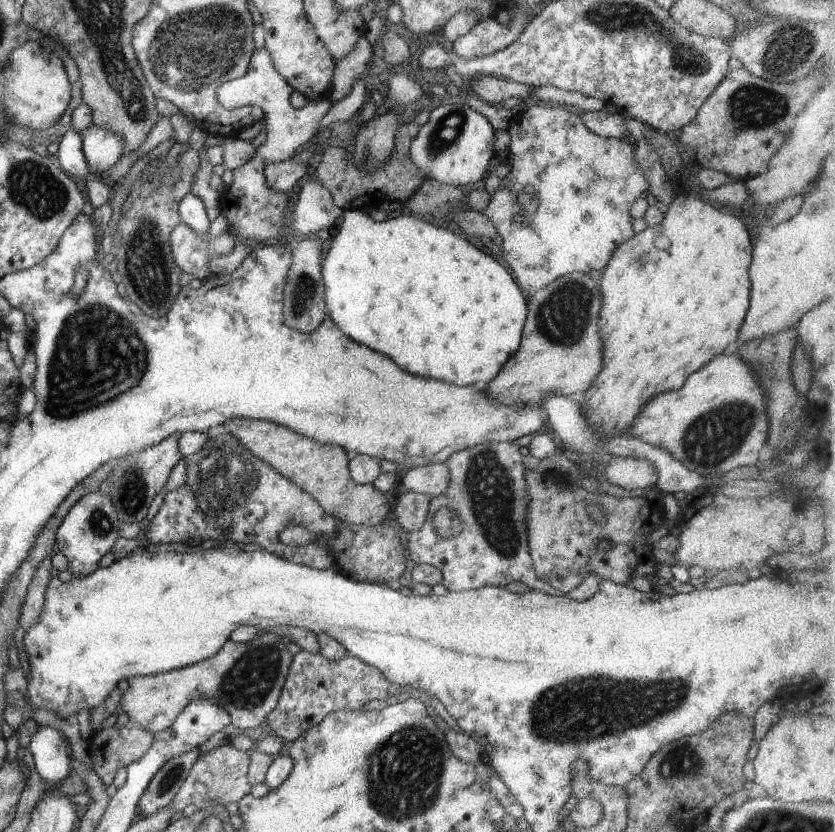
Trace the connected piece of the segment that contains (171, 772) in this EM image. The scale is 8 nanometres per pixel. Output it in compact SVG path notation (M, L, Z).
M192 749L168 760L157 770L138 801L139 814L152 815L170 805L199 756L199 749Z

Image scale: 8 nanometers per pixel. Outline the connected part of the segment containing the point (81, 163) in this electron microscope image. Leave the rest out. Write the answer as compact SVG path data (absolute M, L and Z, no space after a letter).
M70 129L59 142L58 160L59 166L70 176L85 179L91 178L92 173L82 152L82 134Z

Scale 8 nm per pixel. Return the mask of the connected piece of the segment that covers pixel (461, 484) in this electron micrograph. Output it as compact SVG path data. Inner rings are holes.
M513 441L487 442L455 452L444 462L450 473L449 489L439 497L432 497L429 504L427 519L422 528L404 535L404 547L409 566L434 565L442 573L442 584L448 591L471 591L480 587L504 587L510 582L522 582L527 590L540 591L553 597L568 596L575 601L583 601L594 596L600 588L601 578L596 573L589 575L570 594L564 594L543 580L540 580L533 569L533 560L529 553L527 541L527 523L525 514L528 512L529 500L525 494L525 472L522 463L523 455L520 446ZM442 506L454 510L462 521L462 531L452 539L441 539L432 526L433 516Z

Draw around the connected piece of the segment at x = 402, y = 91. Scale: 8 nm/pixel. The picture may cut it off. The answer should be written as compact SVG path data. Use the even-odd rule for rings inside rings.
M406 73L393 74L389 78L389 94L384 106L376 109L375 115L384 114L392 110L398 104L408 104L408 102L418 100L424 93L421 84L414 78L410 78Z

